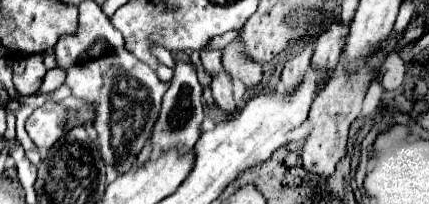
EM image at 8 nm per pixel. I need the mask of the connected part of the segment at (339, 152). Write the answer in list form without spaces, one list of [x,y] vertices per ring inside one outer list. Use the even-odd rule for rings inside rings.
[[[377,51],[377,55],[367,65],[363,65],[357,73],[331,77],[329,85],[315,97],[315,101],[309,109],[309,117],[307,117],[307,123],[311,125],[311,133],[305,139],[305,145],[301,149],[301,161],[303,161],[303,167],[307,173],[319,175],[319,177],[331,177],[335,173],[335,167],[341,161],[341,157],[347,155],[349,125],[361,111],[365,91],[373,79],[373,73],[381,65],[381,59],[383,59],[383,51]]]

